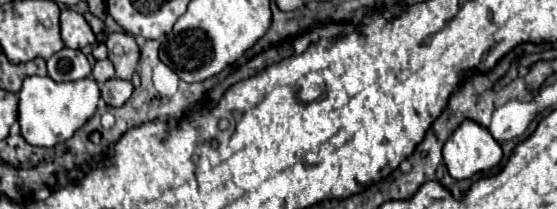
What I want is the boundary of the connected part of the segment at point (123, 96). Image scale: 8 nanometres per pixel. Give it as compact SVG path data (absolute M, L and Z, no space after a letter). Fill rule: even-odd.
M112 78L112 80L106 80L104 84L100 84L102 98L110 106L122 106L132 96L132 90L134 90L132 82L120 80L120 78Z

